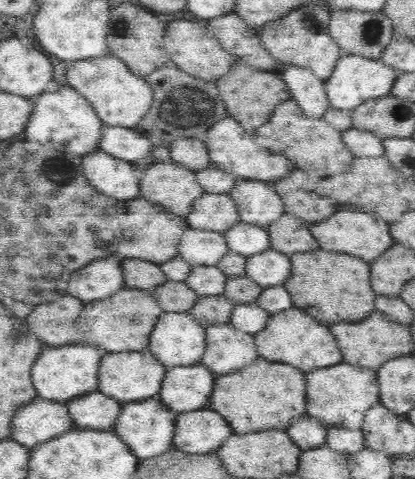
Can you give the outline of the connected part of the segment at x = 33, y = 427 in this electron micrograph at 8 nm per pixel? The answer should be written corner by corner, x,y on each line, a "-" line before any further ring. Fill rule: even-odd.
36,398
12,418
12,441
32,448
73,428
66,402

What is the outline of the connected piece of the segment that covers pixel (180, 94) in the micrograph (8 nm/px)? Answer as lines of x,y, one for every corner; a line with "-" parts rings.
157,68
144,76
153,90
154,102
150,110
134,127
136,132
148,137
152,146
168,146
180,138
201,138
203,134
218,120
227,116
226,106
215,82
201,79
177,68

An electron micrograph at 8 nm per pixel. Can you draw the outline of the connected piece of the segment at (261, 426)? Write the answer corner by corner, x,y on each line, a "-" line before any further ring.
258,358
254,364
240,368
238,372
219,375
212,389
208,408
221,414
234,432
262,431
266,428
288,428
296,416
304,414
306,406
306,382
304,372
290,364
276,364

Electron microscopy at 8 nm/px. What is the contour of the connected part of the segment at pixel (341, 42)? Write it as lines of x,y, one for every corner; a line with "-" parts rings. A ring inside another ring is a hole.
330,10
329,34
343,53
379,59
395,37
392,21
381,10

